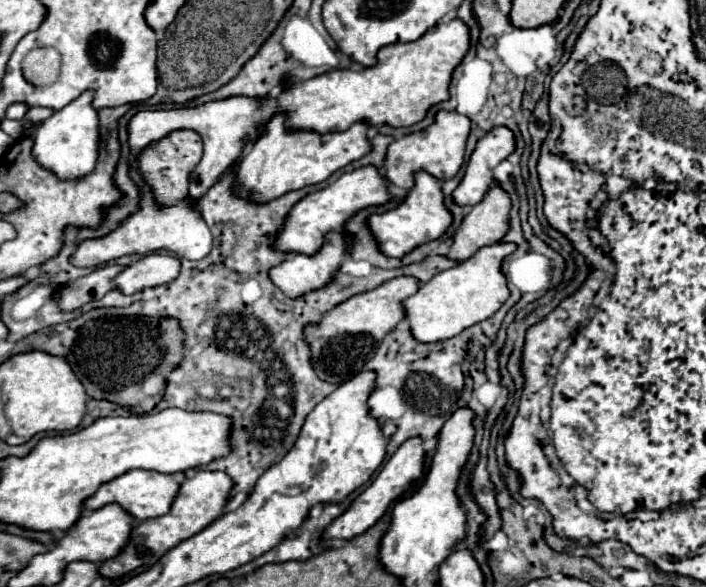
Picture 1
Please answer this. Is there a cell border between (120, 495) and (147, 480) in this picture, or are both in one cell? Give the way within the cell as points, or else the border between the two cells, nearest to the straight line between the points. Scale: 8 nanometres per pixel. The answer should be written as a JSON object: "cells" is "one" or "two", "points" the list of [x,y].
{"cells":"one","points":[[135,492]]}

